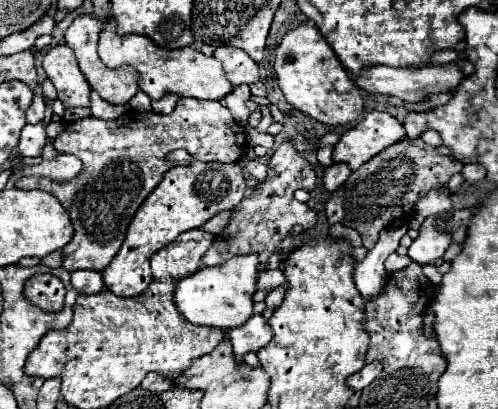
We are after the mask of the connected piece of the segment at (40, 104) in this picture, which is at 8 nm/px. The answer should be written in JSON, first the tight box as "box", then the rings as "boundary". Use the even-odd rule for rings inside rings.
{"box":[28,93,46,123],"boundary":[[[36,93],[32,105],[28,107],[28,123],[40,123],[44,119],[44,111],[46,111],[44,99],[40,93]]]}

